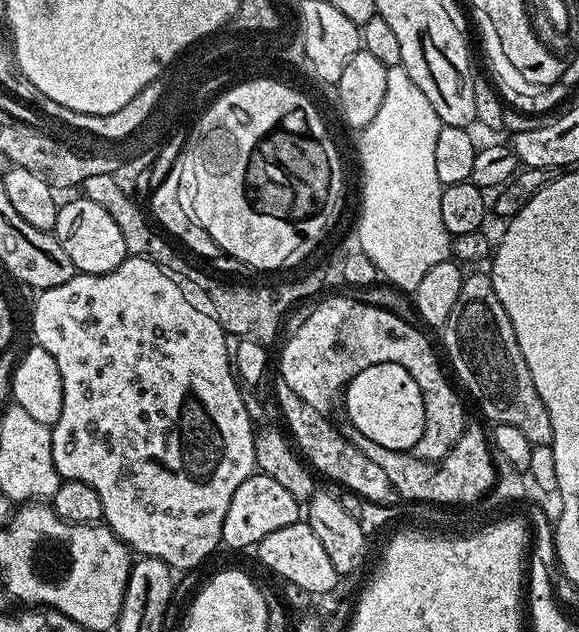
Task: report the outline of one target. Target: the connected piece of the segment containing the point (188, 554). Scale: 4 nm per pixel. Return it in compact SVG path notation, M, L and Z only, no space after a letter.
M127 255L116 270L108 274L76 274L60 286L41 289L35 295L32 315L28 324L34 327L33 343L48 350L56 361L56 370L60 370L60 382L64 402L60 406L60 418L51 427L52 457L62 480L84 482L100 494L102 520L107 528L112 529L129 547L131 553L139 557L160 558L171 570L194 570L202 564L222 544L224 514L232 503L232 494L236 494L240 482L255 475L254 438L256 427L250 421L250 412L246 409L246 400L242 397L243 389L236 379L232 367L232 357L227 351L225 338L227 332L218 324L205 307L197 308L186 297L183 285L166 269L156 266L146 256Z

